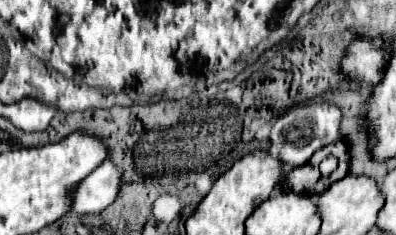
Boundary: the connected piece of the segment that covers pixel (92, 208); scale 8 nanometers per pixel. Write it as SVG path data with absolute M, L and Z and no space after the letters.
M102 162L90 176L86 176L72 192L76 214L100 214L110 206L122 188L122 170L112 162Z

